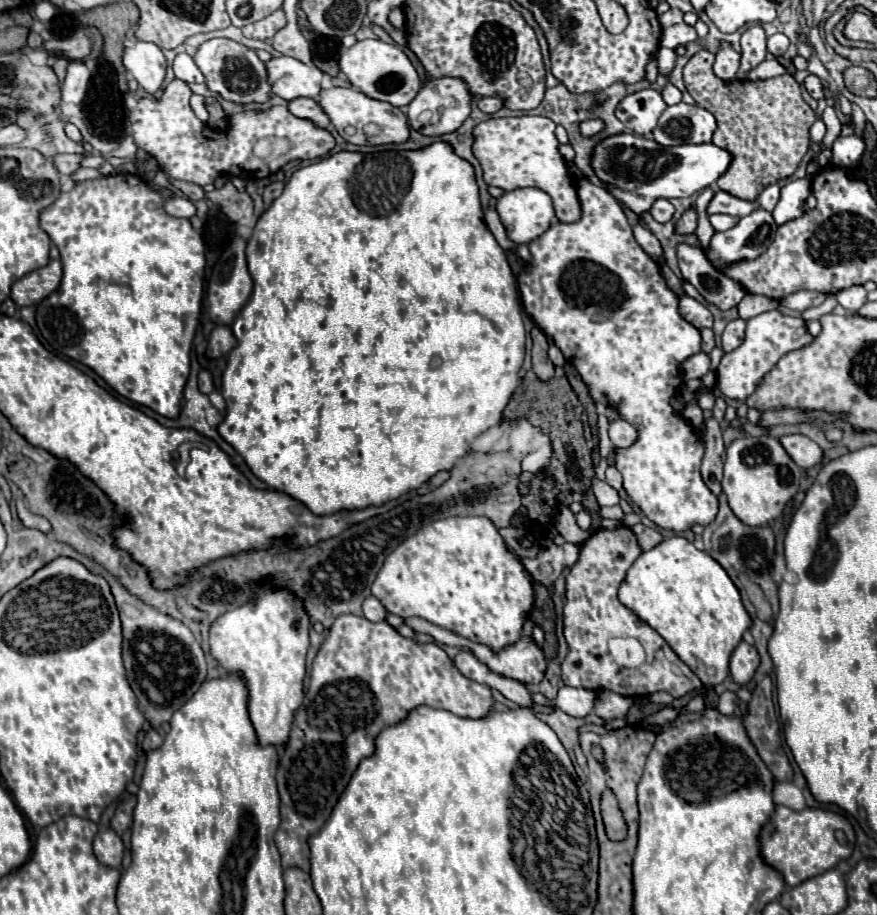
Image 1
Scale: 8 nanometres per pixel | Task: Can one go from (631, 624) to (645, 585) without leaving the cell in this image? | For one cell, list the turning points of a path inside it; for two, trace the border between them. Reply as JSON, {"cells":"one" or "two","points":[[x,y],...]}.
{"cells":"two","points":[[643,551],[634,564],[630,566],[624,581],[621,583],[618,598],[642,622],[656,630],[677,655]]}

